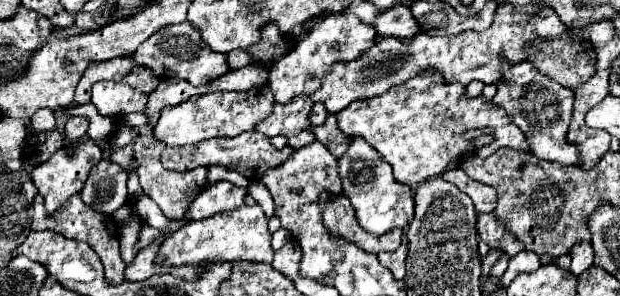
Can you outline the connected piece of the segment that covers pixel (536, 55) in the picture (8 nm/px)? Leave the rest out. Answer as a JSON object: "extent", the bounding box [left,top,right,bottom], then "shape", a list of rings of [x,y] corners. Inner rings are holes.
{"extent":[526,30,596,90],"shape":[[[568,30],[562,36],[548,38],[526,50],[528,62],[532,62],[544,76],[570,90],[576,90],[594,76],[596,52],[578,50],[578,42]]]}

